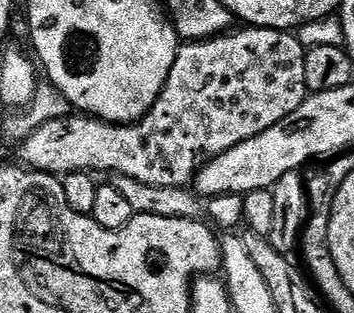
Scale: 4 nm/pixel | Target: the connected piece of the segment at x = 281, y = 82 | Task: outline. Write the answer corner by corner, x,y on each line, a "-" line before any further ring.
247,25
241,26
241,28
241,31
229,29
222,35
214,36
213,39
198,39
185,42
174,57
174,65
170,69
170,77
166,77
166,85
162,89
158,101
138,122
105,123
104,120
98,119
94,115
83,113
63,115
54,121
46,121
46,125
34,129
34,133
30,133
25,139
19,140
19,162
25,167
31,167
34,171
45,171
46,174
57,177
63,177
75,171
86,171
89,173
113,171
113,176
125,175
144,185
154,185
155,187
166,187
169,189
187,188
195,180
197,171
205,163
210,162
211,159
218,157
222,153
226,153
226,149
234,149
234,145
242,145
242,141
250,141
250,137
258,137
258,133
266,133
266,129
278,125
278,121
290,117
290,113
294,113
294,109
298,109
298,105
302,105
310,94
306,85
306,61
304,60
306,48
299,42
292,31
275,31
269,27
250,27

